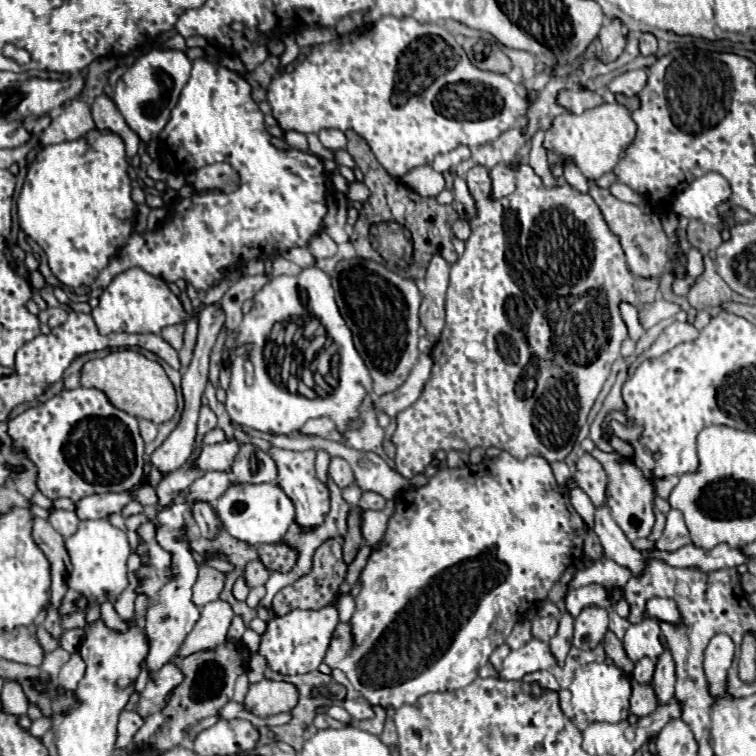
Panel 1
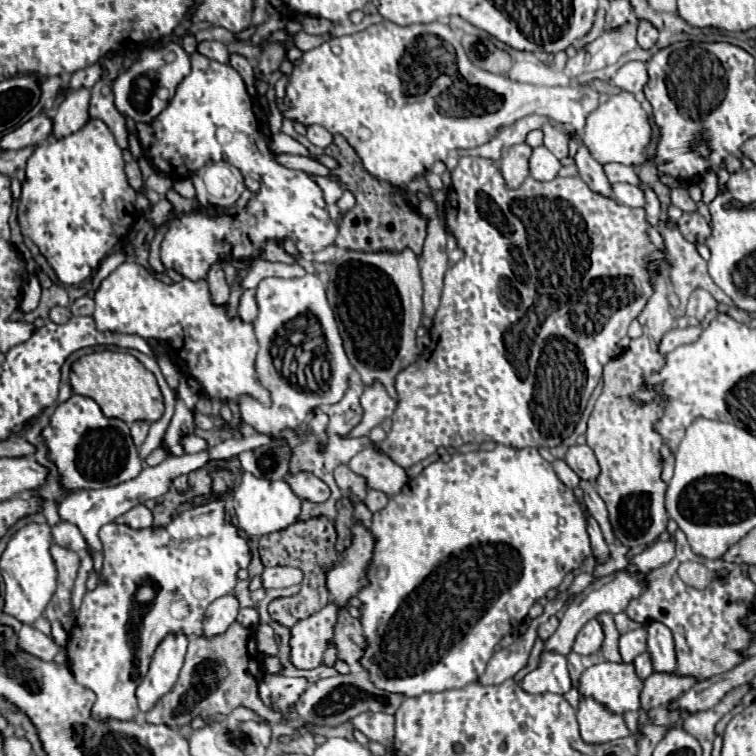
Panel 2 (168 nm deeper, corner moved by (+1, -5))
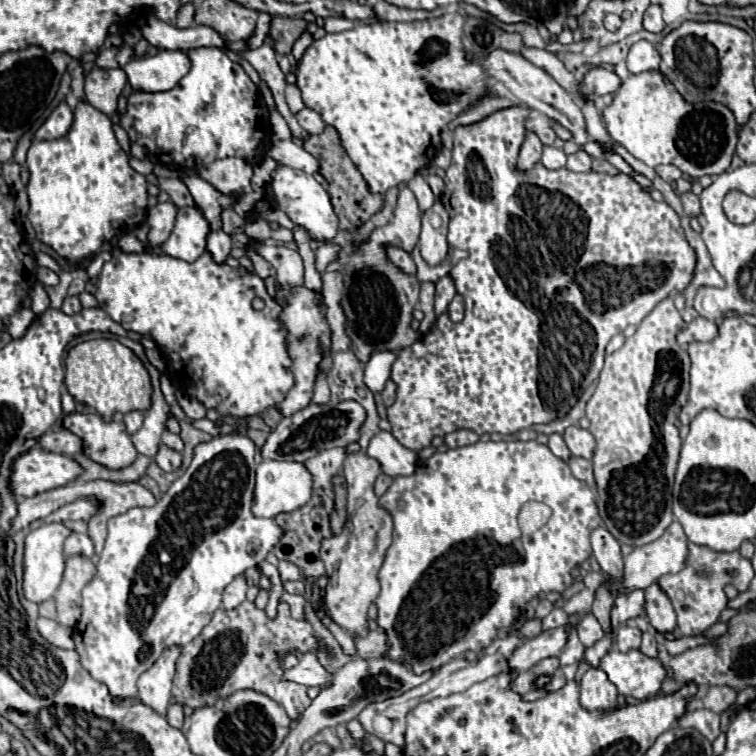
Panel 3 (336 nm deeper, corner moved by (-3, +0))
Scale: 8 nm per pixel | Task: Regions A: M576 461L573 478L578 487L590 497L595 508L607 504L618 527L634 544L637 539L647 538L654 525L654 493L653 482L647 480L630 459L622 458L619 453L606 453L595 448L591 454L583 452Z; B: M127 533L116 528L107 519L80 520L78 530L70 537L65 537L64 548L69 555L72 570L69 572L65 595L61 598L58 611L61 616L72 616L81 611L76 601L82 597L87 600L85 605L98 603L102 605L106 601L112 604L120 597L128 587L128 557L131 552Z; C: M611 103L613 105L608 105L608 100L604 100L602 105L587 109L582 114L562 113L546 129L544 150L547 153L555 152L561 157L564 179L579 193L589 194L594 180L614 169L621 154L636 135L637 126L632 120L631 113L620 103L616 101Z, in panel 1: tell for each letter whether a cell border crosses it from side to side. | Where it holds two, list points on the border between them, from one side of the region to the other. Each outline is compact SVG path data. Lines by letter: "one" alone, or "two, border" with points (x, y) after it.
A: two, border (591, 453), (600, 463), (607, 477), (605, 487), (606, 503)
B: one
C: two, border (563, 164), (571, 162), (591, 183)

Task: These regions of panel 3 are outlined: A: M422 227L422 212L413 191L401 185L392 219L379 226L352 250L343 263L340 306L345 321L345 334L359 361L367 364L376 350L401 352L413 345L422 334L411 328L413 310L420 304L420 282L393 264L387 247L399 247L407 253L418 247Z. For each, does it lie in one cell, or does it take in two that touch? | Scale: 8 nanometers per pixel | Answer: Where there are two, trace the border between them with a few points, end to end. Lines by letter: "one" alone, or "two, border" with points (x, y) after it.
A: one

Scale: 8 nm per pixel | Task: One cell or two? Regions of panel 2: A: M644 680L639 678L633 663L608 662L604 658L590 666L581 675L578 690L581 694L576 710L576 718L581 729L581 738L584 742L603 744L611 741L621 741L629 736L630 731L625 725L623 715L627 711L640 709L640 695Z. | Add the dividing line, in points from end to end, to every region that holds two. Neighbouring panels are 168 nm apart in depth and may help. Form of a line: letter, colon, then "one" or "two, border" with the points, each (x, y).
A: two, border (581, 695), (589, 695), (602, 703), (610, 711), (622, 715)

